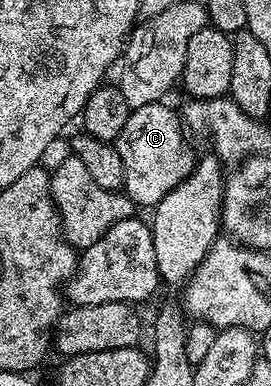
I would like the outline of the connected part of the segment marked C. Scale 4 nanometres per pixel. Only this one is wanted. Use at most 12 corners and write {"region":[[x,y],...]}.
{"region":[[134,108],[113,144],[122,190],[154,208],[195,170],[180,116]]}

